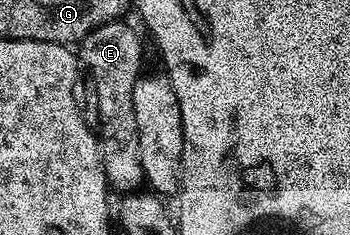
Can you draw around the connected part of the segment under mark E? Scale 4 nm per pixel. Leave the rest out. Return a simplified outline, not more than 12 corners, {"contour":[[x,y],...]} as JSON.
{"contour":[[122,21],[79,44],[110,188],[143,183],[133,90],[141,39]]}

